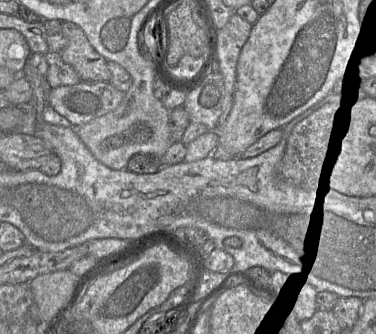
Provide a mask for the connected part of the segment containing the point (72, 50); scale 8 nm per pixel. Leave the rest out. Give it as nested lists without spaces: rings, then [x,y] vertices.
[[[62,22],[62,29],[67,39],[67,45],[59,55],[51,57],[59,57],[63,62],[72,66],[81,81],[109,82],[111,73],[106,64],[107,60],[92,47],[84,31],[72,22]]]

